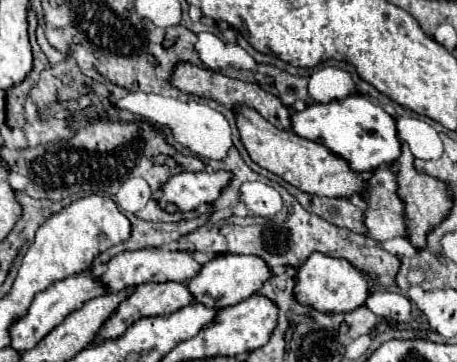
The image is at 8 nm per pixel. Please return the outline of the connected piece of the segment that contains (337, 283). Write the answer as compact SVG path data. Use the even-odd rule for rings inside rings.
M311 253L309 259L297 269L293 293L301 305L321 311L325 315L337 315L361 307L369 295L369 287L367 287L367 277L359 273L349 261L321 253Z

